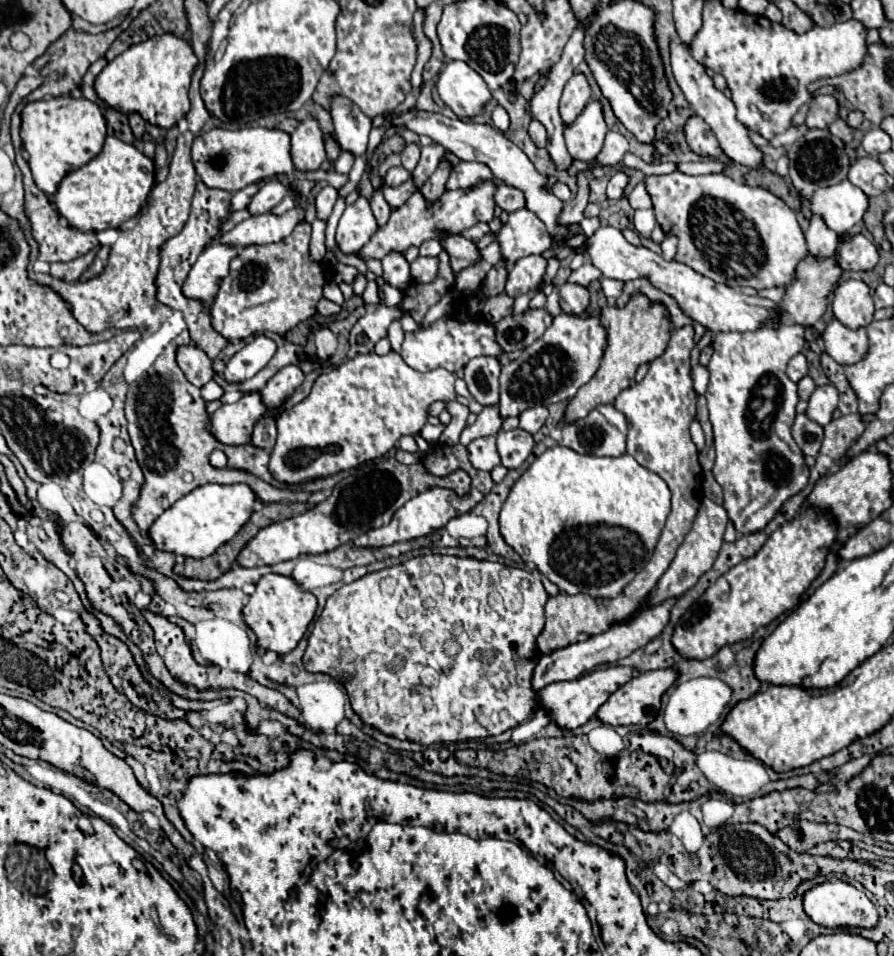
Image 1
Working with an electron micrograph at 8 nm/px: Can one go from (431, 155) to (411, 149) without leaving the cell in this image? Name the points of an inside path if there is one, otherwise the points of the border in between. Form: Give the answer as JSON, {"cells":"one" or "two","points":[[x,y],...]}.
{"cells":"two","points":[[411,173],[416,169],[416,166],[418,166],[418,162],[420,161],[421,147]]}

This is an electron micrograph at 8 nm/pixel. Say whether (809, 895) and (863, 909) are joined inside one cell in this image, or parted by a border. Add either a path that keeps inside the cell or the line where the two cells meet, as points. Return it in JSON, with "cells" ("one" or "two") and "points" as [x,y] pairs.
{"cells":"one","points":[[859,903]]}

